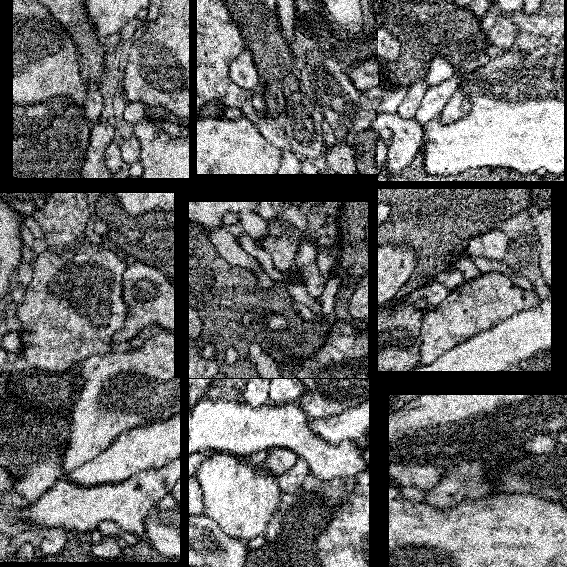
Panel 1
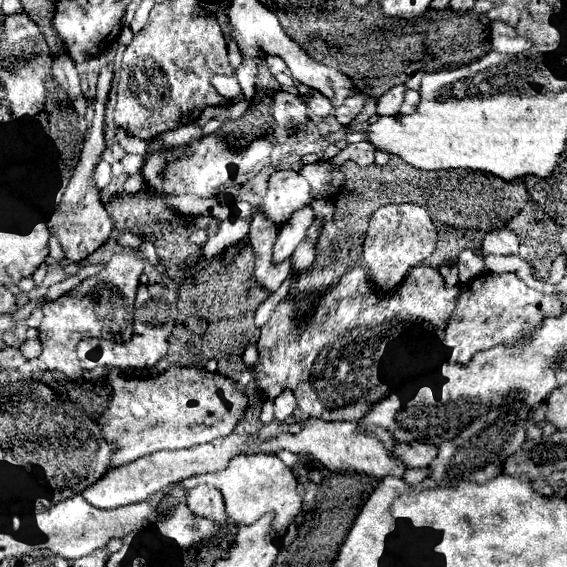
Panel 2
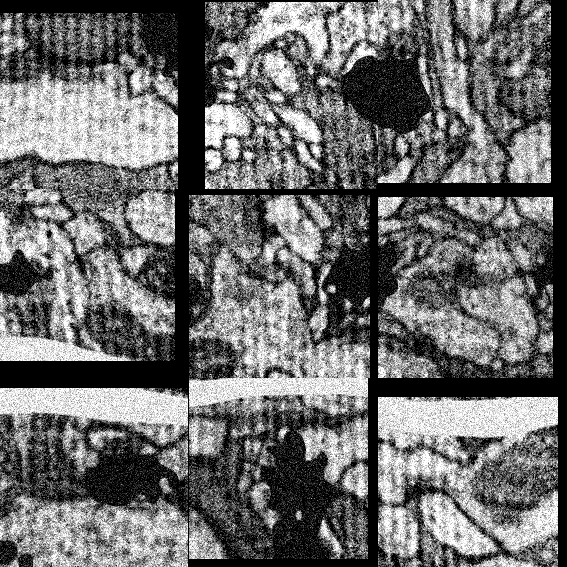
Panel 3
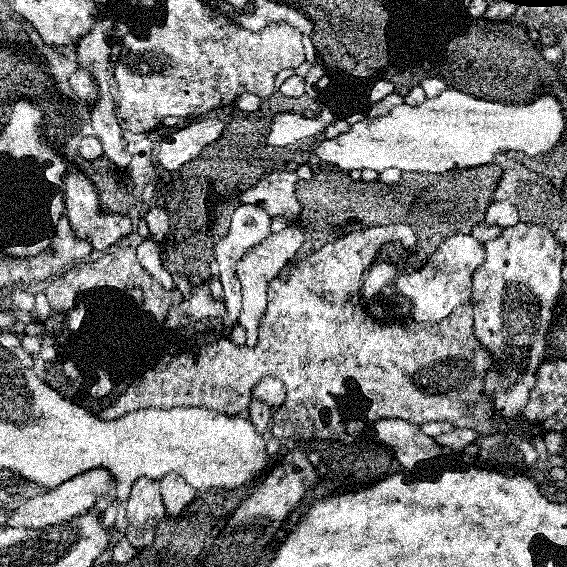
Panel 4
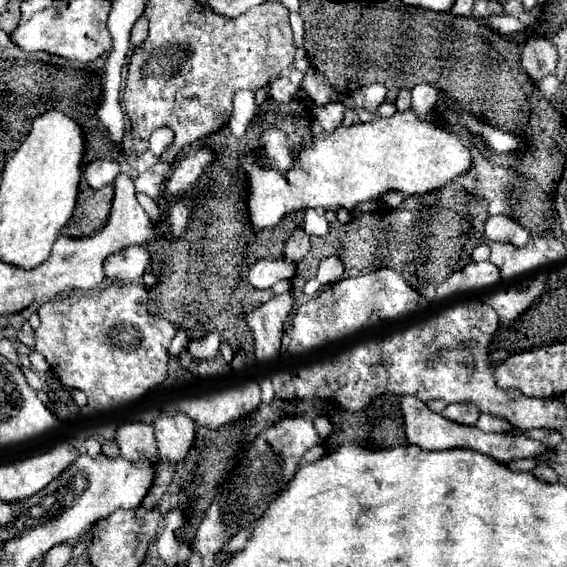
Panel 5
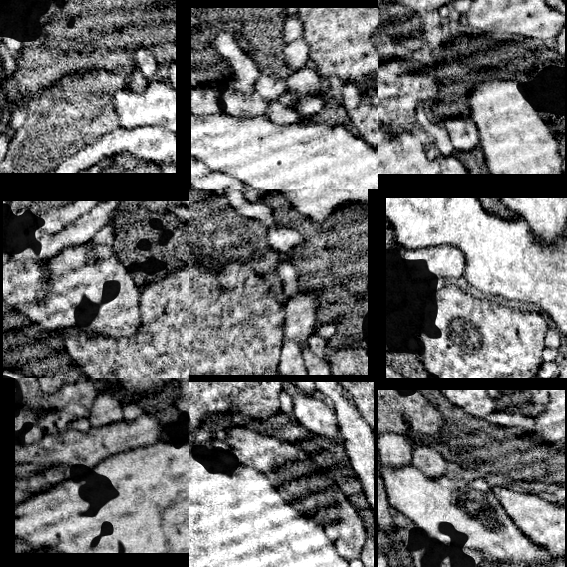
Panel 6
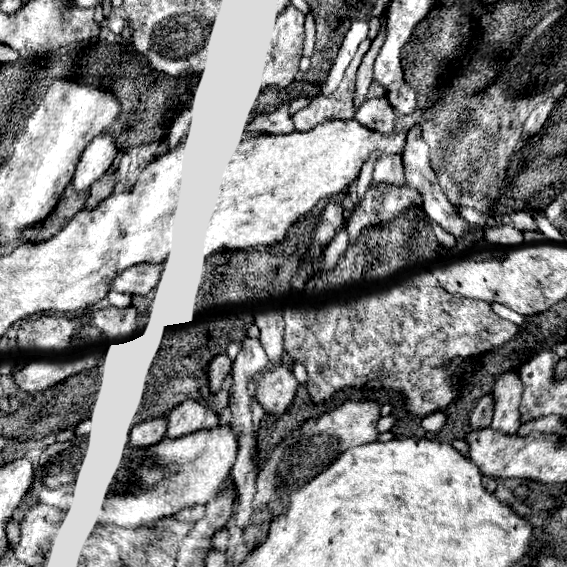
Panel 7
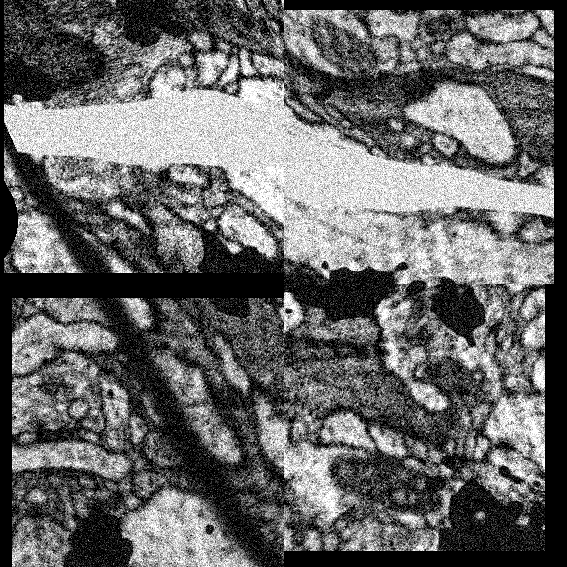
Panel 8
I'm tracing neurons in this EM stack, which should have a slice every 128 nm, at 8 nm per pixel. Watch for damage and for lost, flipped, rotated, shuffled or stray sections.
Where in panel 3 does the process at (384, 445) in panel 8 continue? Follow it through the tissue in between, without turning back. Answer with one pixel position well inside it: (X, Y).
(397, 534)

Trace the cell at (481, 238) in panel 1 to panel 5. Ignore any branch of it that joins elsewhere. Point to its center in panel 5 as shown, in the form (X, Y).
(498, 229)

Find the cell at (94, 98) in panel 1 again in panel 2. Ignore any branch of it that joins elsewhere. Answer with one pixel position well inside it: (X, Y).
(64, 70)

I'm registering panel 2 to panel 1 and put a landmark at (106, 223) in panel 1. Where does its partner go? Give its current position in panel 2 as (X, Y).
(120, 233)

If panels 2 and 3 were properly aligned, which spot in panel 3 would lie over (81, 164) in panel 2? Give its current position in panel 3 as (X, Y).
(476, 119)

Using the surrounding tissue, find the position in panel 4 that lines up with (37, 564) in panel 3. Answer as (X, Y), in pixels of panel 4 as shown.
(512, 542)

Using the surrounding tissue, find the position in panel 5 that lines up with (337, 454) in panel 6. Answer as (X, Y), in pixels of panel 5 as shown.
(223, 428)

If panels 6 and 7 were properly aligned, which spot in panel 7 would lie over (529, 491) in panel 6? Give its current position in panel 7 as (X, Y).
(4, 459)

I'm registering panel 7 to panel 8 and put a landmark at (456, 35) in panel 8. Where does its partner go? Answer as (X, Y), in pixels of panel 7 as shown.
(84, 11)

